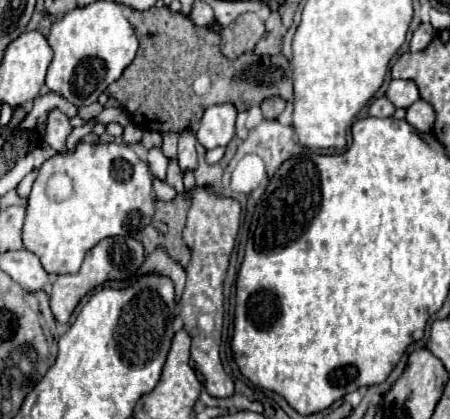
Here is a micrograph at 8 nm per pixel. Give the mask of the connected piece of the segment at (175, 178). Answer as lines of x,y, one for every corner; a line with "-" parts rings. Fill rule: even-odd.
177,159
169,161
169,167
167,167
167,183
169,183
171,187
175,187
177,193
185,195
185,187
183,187
183,179
181,179
181,173
179,173

